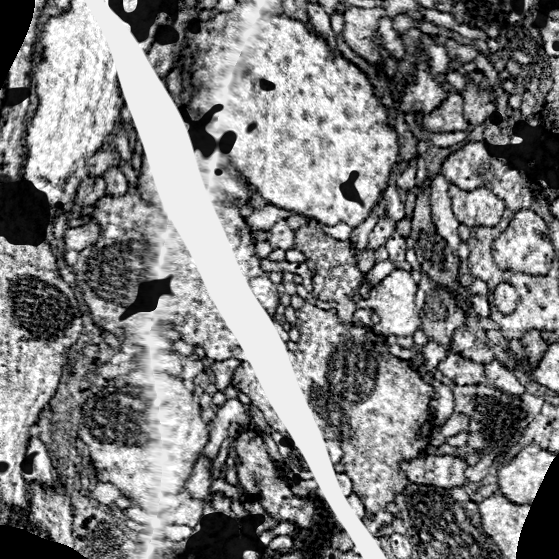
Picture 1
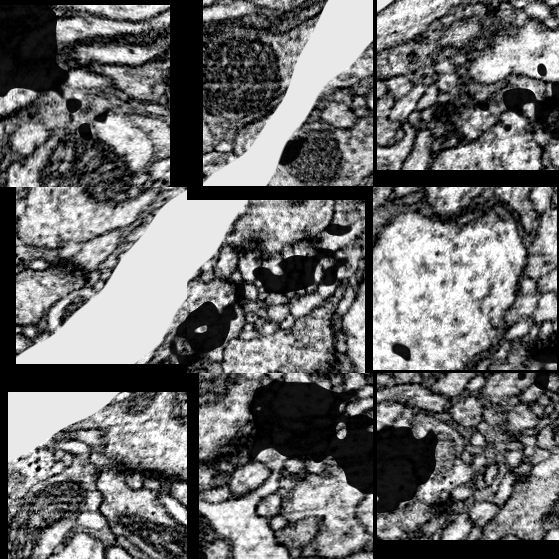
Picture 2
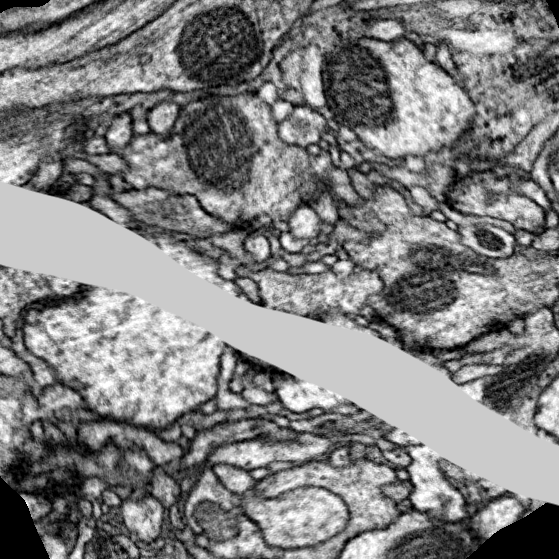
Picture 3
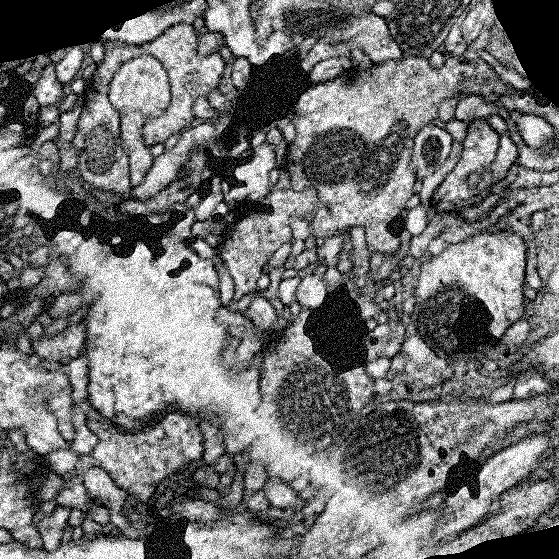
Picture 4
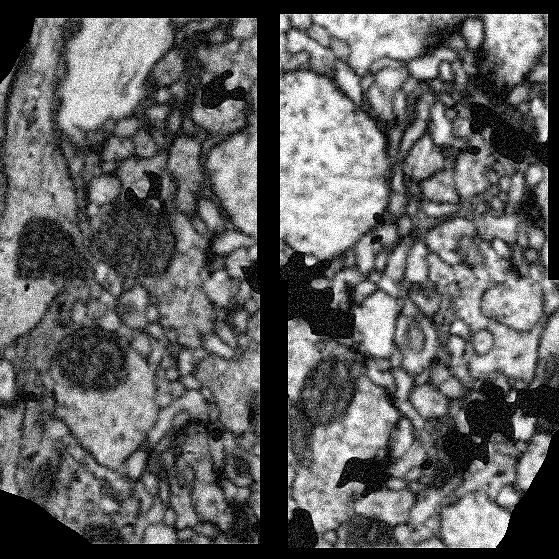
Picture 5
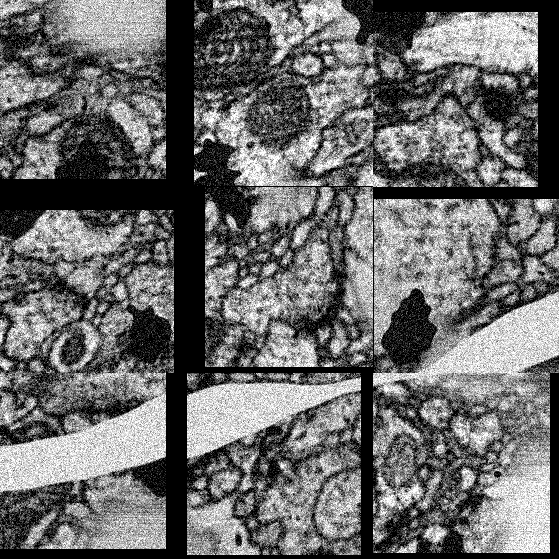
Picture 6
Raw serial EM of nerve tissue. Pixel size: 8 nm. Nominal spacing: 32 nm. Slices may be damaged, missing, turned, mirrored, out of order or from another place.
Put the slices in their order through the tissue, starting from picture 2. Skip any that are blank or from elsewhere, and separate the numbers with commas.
2, 6, 3, 4, 5, 1

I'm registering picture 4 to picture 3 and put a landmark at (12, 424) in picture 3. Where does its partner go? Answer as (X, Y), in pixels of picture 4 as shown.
(12, 368)

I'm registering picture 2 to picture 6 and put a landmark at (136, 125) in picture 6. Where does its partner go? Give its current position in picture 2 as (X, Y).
(134, 145)

